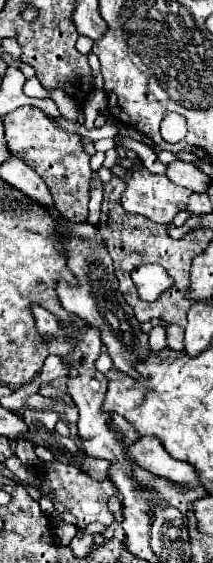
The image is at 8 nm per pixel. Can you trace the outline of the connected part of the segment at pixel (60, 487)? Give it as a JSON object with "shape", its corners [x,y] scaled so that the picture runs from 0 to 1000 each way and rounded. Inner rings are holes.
{"shape":[[[272,819],[225,837],[207,837],[188,844],[188,861],[197,861],[207,879],[225,879],[225,872],[263,876],[263,886],[282,893],[300,893],[319,901],[319,908],[357,918],[357,933],[376,940],[404,936],[432,925],[469,925],[498,936],[535,925],[526,911],[498,904],[498,890],[516,886],[516,851],[488,851],[488,854],[432,851],[376,829],[357,829],[357,826],[291,826]]]}

